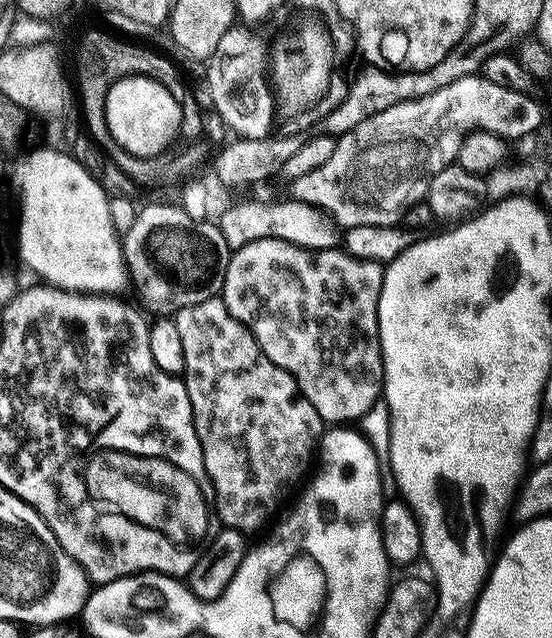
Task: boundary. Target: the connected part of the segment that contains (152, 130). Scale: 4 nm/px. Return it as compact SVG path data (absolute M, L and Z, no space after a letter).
M127 77L114 87L110 87L110 95L106 95L106 123L110 134L126 152L138 157L159 157L169 147L175 137L181 136L182 107L175 93L165 85L149 77Z

